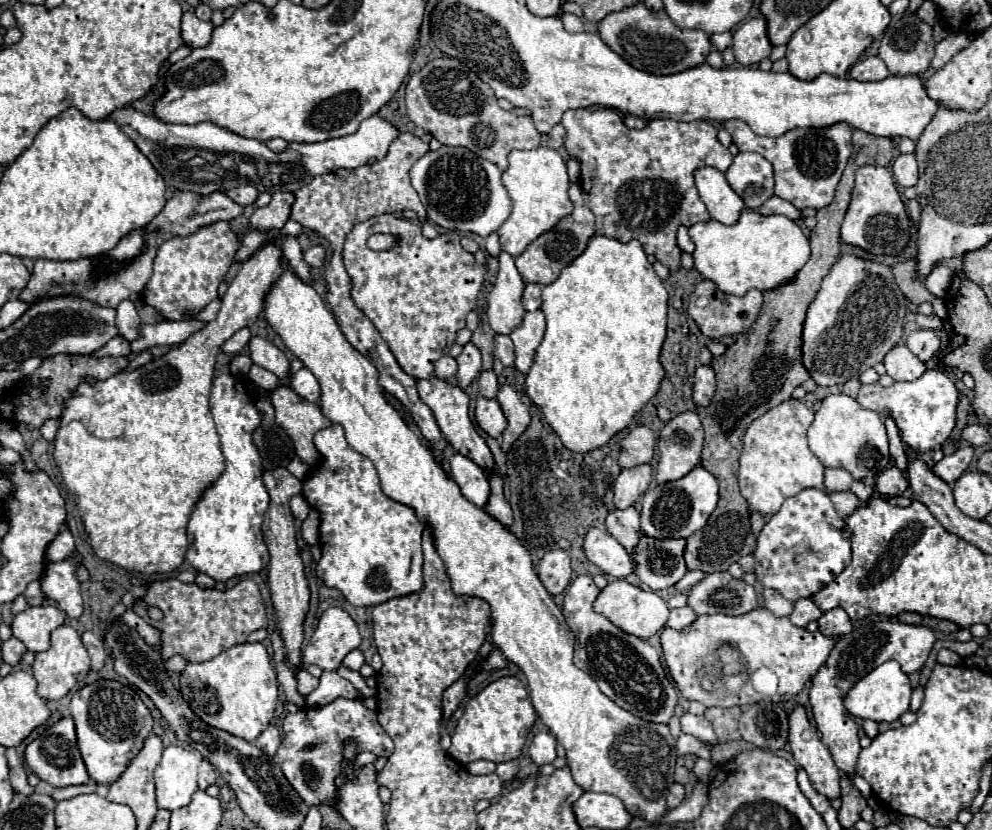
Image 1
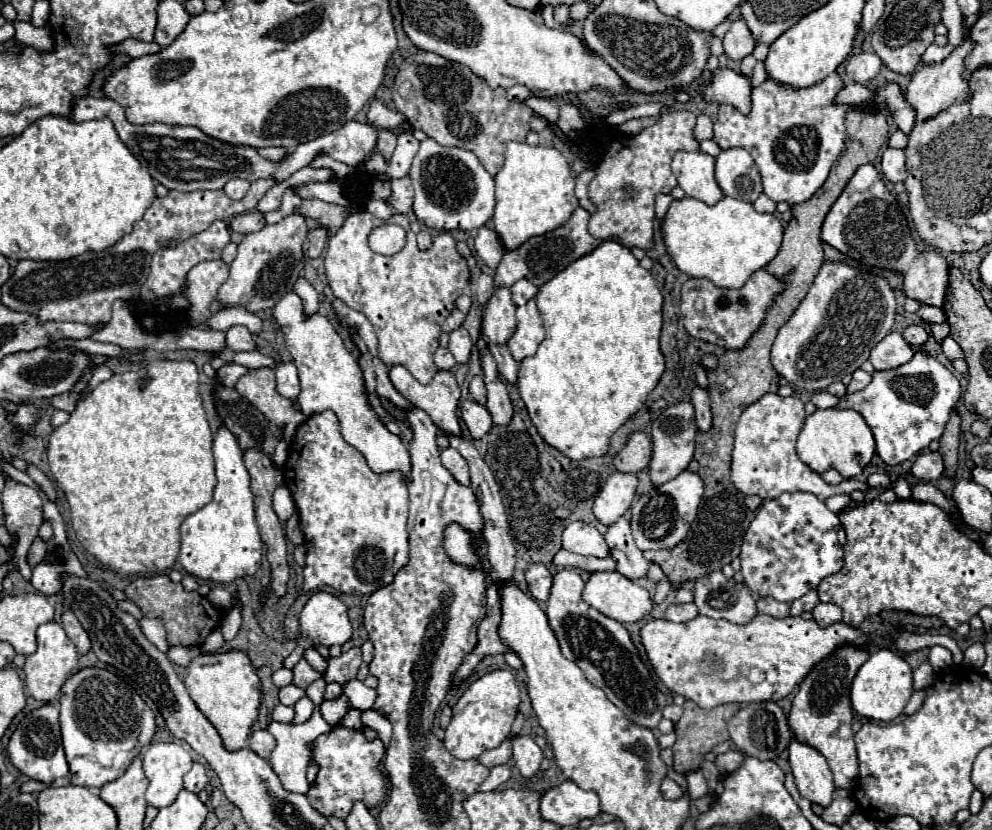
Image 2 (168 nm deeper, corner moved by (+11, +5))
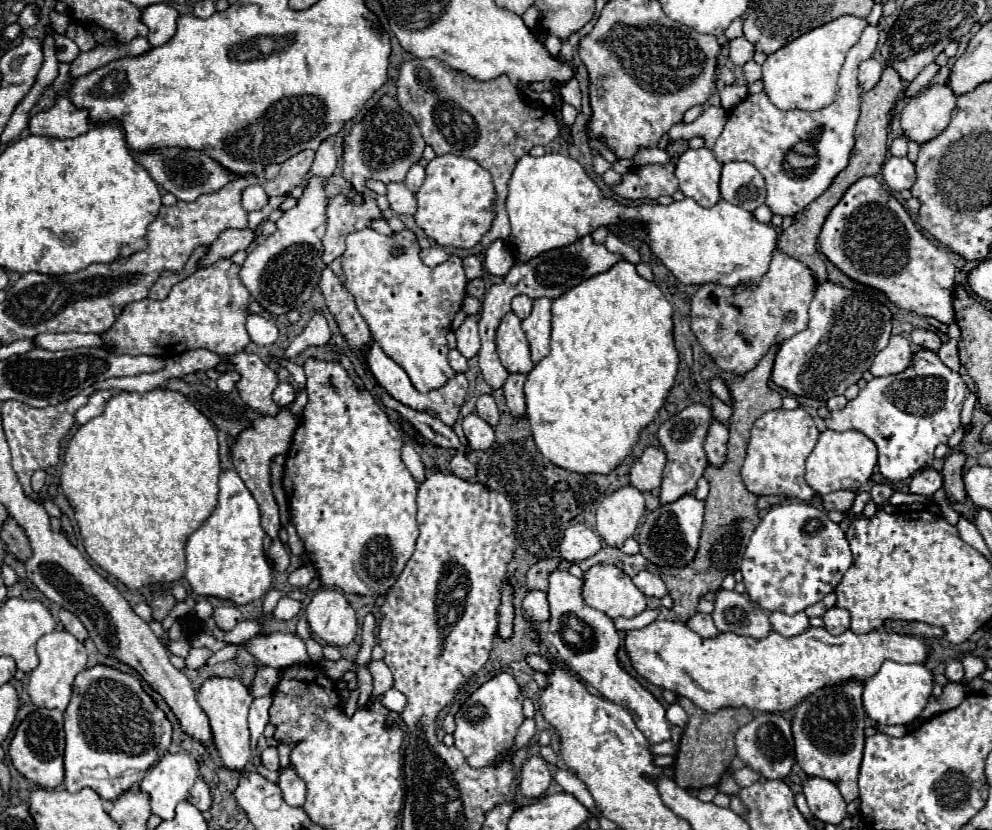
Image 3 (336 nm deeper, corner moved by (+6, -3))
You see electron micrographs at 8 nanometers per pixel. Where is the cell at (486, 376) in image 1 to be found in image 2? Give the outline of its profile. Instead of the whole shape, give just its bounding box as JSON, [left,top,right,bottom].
[469,375,485,405]

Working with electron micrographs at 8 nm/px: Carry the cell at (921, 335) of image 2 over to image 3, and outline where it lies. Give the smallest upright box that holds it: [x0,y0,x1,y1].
[910,329,942,351]

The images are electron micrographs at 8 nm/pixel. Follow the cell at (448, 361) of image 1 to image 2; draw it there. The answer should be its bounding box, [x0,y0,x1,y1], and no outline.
[435,347,455,369]

